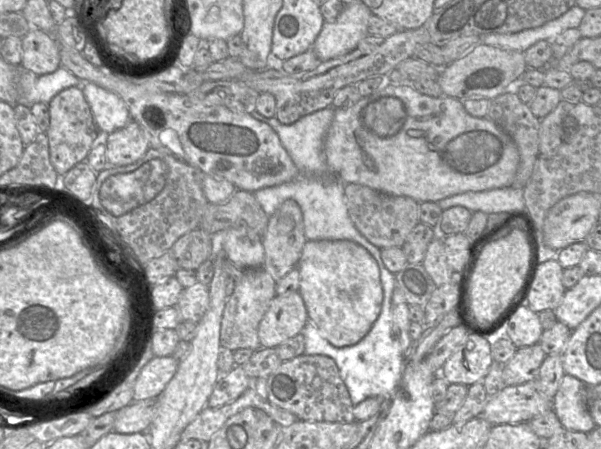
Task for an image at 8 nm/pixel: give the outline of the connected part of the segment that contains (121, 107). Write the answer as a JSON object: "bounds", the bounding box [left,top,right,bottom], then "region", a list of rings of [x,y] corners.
{"bounds":[81,82,131,134],"region":[[[82,82],[81,89],[99,130],[109,134],[131,121],[127,105],[117,94],[91,82]]]}

